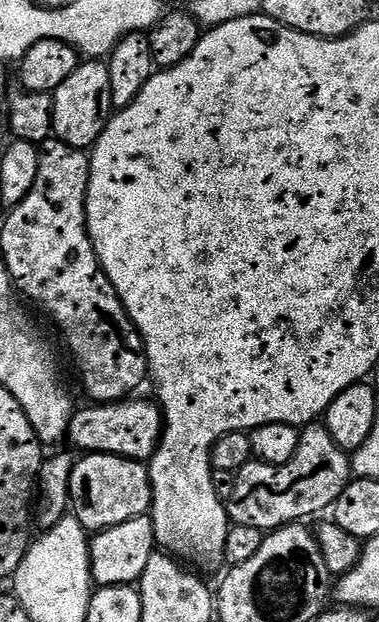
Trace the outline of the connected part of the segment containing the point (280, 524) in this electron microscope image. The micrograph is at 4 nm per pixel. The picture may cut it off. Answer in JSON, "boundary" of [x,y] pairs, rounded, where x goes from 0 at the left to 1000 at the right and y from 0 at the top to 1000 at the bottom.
{"boundary":[[[858,680],[810,682],[794,690],[794,696],[792,717],[781,723],[770,743],[749,743],[749,749],[662,743],[620,764],[623,788],[602,805],[607,834],[620,844],[720,852],[749,849],[757,842],[807,839],[815,838],[815,830],[828,830],[836,823],[855,822],[858,817],[860,822],[879,818],[897,794],[908,794],[908,788],[923,780],[929,770],[929,740],[913,722],[881,709]]]}

